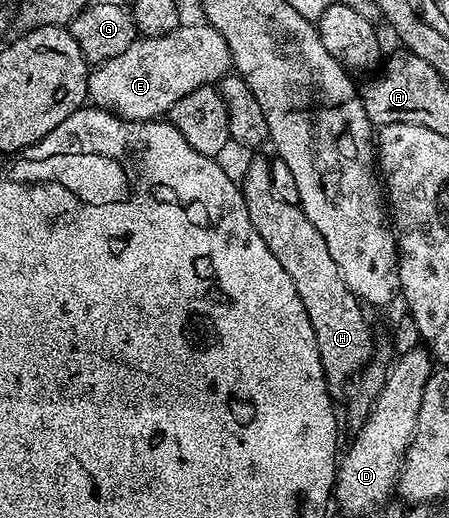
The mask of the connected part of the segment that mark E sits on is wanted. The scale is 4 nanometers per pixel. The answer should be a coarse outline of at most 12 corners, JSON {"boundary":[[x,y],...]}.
{"boundary":[[185,22],[89,73],[89,100],[155,120],[230,75],[223,34]]}

